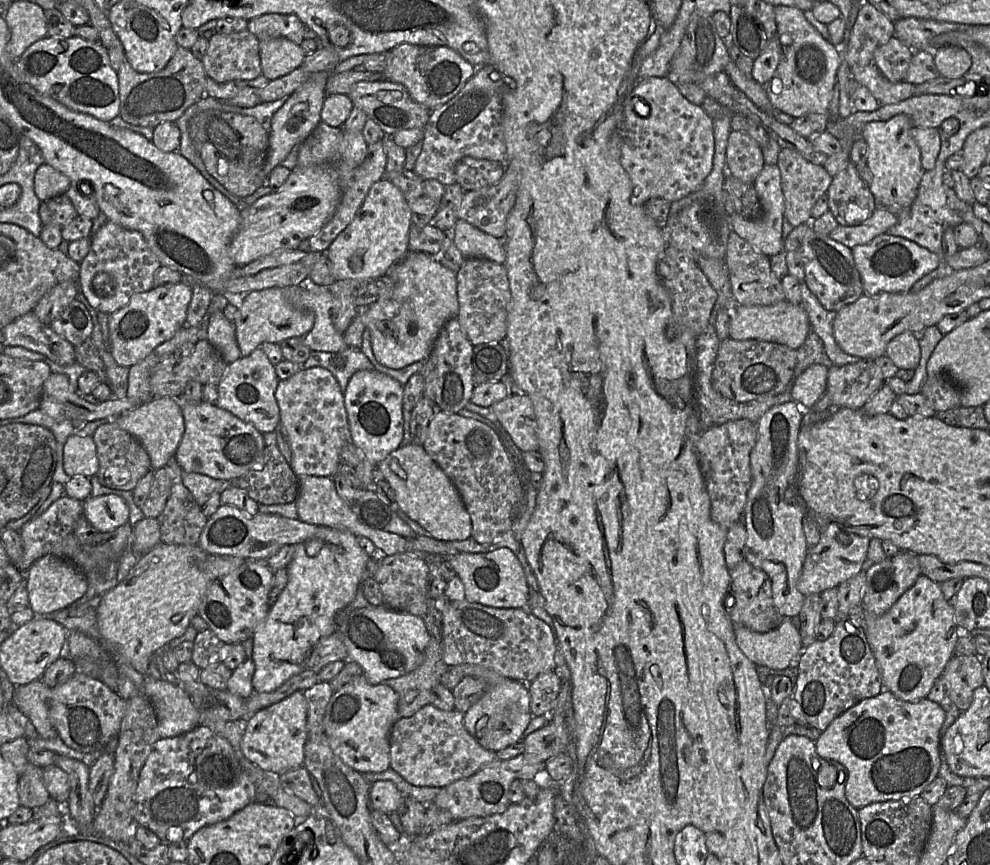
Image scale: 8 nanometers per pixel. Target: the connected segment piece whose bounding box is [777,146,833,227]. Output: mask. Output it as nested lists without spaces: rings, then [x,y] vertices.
[[[781,146],[777,166],[781,173],[781,187],[785,201],[784,217],[793,227],[811,223],[812,208],[816,201],[827,193],[833,177],[823,166],[809,162],[792,147]]]

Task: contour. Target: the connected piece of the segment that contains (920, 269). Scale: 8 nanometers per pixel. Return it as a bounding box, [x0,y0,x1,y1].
[852,233,940,295]

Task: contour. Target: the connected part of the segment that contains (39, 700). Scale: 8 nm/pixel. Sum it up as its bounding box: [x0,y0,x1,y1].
[12,677,57,739]

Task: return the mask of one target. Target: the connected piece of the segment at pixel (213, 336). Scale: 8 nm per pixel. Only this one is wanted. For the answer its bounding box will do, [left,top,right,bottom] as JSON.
[207,311,242,364]

